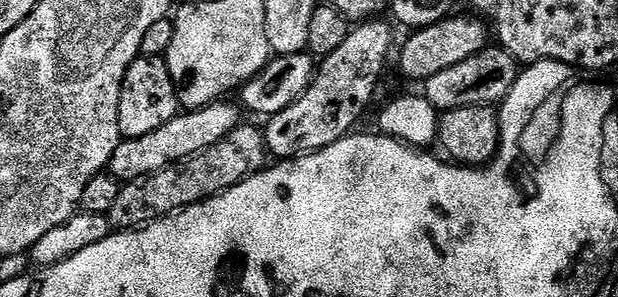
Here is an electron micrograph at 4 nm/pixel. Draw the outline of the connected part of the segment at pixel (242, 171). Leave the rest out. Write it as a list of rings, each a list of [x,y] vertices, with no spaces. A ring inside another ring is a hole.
[[[240,123],[236,129],[229,131],[229,135],[225,135],[225,139],[221,139],[221,143],[178,161],[175,165],[165,167],[152,177],[126,182],[106,215],[111,220],[112,230],[141,229],[144,225],[152,225],[155,221],[172,217],[182,209],[188,209],[191,205],[224,193],[226,189],[232,189],[246,177],[263,172],[268,161],[267,140],[263,138],[263,129],[254,129],[247,123]]]

